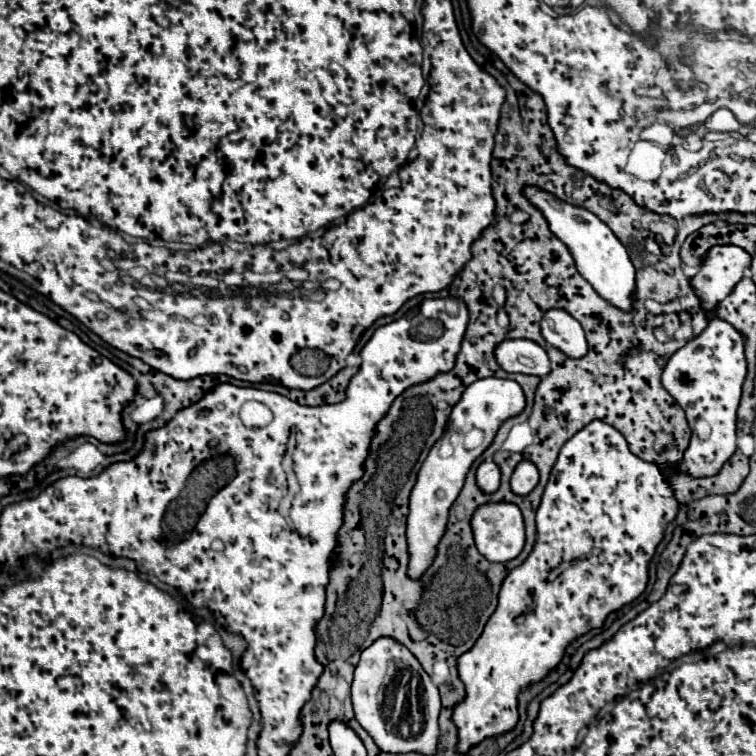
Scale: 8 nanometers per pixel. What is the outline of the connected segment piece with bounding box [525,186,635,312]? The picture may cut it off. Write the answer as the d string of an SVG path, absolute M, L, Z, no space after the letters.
M525 188L525 196L531 204L541 208L543 216L549 222L551 232L569 246L569 252L573 254L575 266L579 274L595 288L595 292L605 298L611 306L629 312L633 310L633 294L635 294L635 266L625 250L625 246L619 242L619 238L613 234L613 230L601 222L595 214L589 210L583 210L579 206L567 204L553 194L547 194L539 188Z

